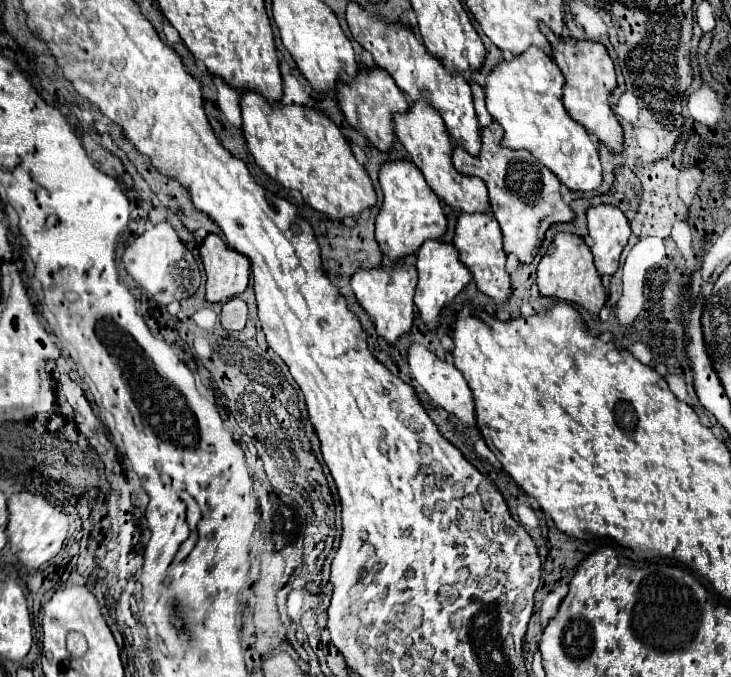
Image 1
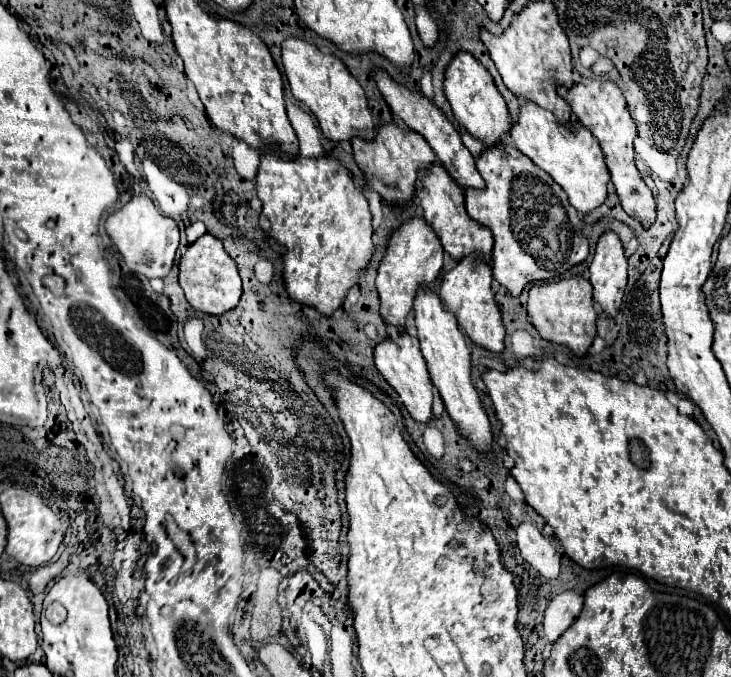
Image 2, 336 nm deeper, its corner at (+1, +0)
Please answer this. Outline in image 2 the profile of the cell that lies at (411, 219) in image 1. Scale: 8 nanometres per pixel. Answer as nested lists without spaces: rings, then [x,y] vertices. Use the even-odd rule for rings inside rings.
[[[412,216],[390,234],[376,276],[376,288],[380,294],[380,314],[384,322],[394,324],[398,330],[406,326],[406,316],[412,310],[412,300],[418,284],[430,284],[436,280],[442,268],[442,256],[444,248],[440,244],[440,238],[436,236],[434,228],[420,216]]]

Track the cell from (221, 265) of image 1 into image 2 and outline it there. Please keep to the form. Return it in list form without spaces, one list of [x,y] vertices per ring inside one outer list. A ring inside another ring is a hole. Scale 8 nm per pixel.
[[[204,234],[194,244],[190,244],[188,252],[180,258],[180,286],[194,310],[214,316],[232,310],[242,294],[242,278],[238,274],[238,266],[224,250],[220,240],[212,234]]]

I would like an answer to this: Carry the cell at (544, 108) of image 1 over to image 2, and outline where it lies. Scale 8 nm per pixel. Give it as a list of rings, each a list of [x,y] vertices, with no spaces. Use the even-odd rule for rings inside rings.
[[[528,100],[520,106],[518,122],[510,128],[510,136],[522,154],[526,154],[564,188],[570,204],[578,212],[588,214],[606,200],[610,172],[606,168],[604,154],[592,132],[588,132],[588,128],[584,128],[578,120],[572,120],[570,126],[564,126],[556,120],[556,116],[552,116],[552,112]]]

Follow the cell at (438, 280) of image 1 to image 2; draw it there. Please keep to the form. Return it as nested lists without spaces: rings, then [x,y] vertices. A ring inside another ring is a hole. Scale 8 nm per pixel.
[[[420,286],[414,298],[414,312],[416,312],[416,328],[418,328],[418,340],[420,350],[424,354],[424,360],[428,364],[430,378],[434,386],[438,388],[444,406],[452,420],[458,424],[458,430],[474,444],[480,452],[490,452],[492,432],[488,416],[480,404],[478,392],[472,386],[470,380],[470,350],[466,344],[466,336],[462,334],[458,320],[452,318],[452,312],[444,310],[444,302],[440,300],[438,292],[432,286]]]

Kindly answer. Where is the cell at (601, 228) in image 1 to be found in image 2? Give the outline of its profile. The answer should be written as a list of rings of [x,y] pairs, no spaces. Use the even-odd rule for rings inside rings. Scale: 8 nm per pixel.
[[[612,230],[604,232],[596,244],[596,254],[590,264],[590,282],[594,286],[594,300],[610,316],[614,316],[622,306],[626,270],[628,260],[618,234]]]

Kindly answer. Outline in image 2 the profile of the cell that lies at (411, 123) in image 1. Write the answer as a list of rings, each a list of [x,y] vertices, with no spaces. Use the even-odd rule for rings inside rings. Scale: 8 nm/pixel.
[[[432,164],[426,170],[418,172],[416,194],[420,196],[420,204],[422,204],[426,222],[434,228],[444,250],[450,252],[450,256],[460,260],[468,254],[480,252],[484,256],[484,260],[490,258],[492,244],[494,244],[492,232],[468,216],[468,212],[464,208],[464,190],[456,184],[456,180],[452,180],[452,176],[448,176],[448,170],[442,164]]]

